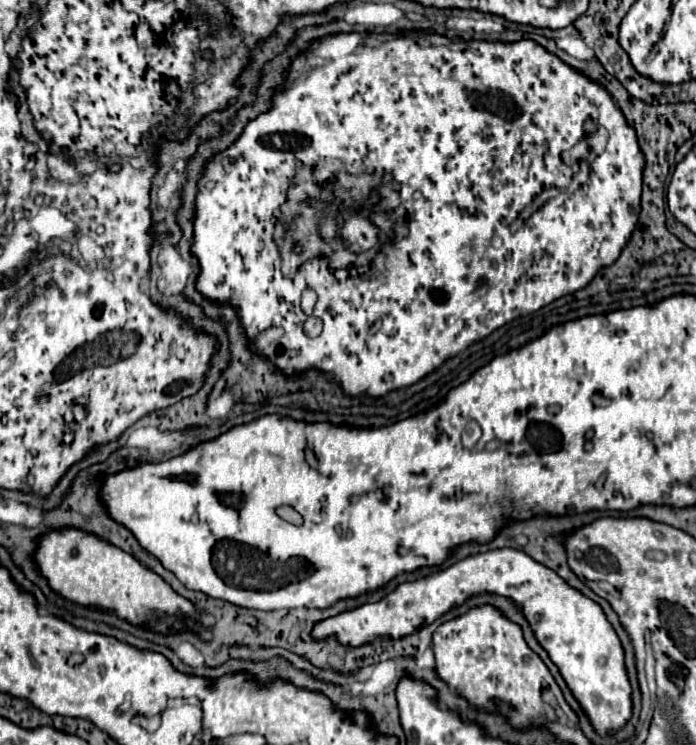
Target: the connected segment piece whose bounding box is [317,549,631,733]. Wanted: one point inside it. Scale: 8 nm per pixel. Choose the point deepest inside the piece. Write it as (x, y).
(574, 630)

